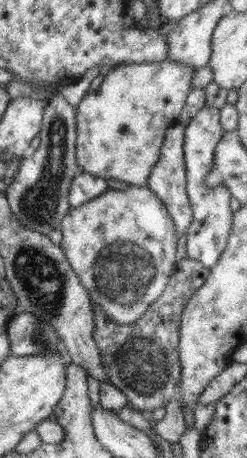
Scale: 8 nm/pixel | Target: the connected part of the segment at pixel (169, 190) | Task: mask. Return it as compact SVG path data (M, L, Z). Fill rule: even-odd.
M179 121L169 126L161 148L160 159L150 172L146 186L162 201L171 215L175 225L175 230L179 234L184 233L189 228L193 220L193 211L187 193L186 165L184 162L184 135L185 127Z

